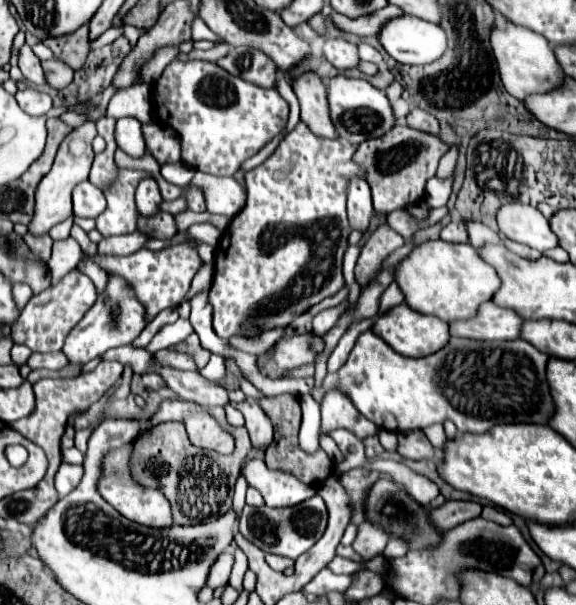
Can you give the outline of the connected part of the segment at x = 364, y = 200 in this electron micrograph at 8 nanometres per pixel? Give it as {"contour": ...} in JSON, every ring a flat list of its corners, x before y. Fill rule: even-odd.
{"contour":[[353,179,349,185,347,213,349,213,351,229,357,229,365,235,369,229,371,215,373,215,373,205,371,205,369,185,363,179]]}

